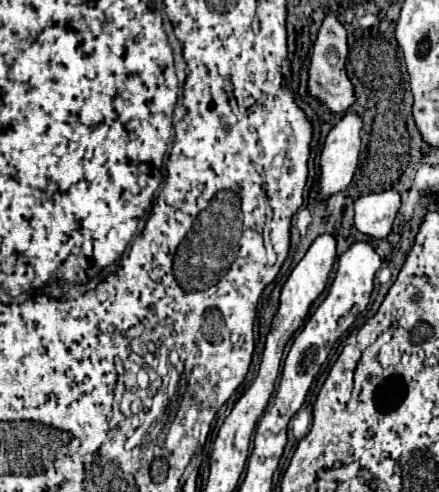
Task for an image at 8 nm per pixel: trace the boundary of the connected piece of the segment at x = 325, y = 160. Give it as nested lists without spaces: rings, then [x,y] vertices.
[[[355,112],[345,116],[327,134],[321,152],[321,184],[319,200],[329,198],[349,186],[359,164],[363,120]]]

